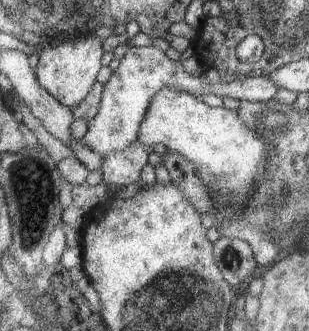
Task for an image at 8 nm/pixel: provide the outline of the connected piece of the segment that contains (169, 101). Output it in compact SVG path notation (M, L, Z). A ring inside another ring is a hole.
M163 88L155 95L141 124L138 141L145 145L164 145L169 152L183 153L199 165L199 175L207 183L207 189L215 193L216 213L212 216L222 231L250 207L257 183L269 166L269 143L243 123L237 110L210 107L194 94L178 88Z

